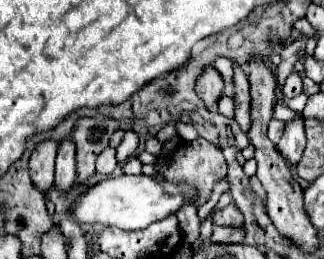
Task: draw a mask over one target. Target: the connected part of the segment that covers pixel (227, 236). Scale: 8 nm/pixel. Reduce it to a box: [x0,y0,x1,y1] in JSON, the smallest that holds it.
[210,227,244,243]

